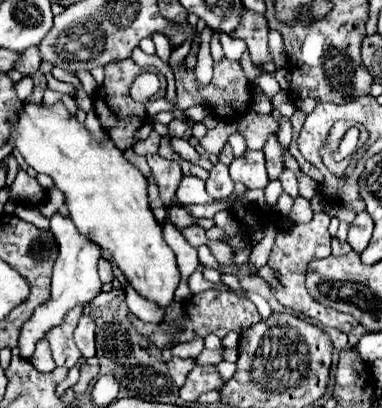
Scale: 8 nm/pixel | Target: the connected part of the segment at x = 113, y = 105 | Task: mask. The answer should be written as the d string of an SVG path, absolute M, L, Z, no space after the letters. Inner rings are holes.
M131 58L107 64L105 66L105 82L95 92L95 112L101 120L101 126L107 130L107 134L115 142L115 146L121 148L121 150L131 148L135 144L135 130L145 122L145 104L135 102L129 94L129 88L133 84L133 80L141 72L145 72L145 68L139 68ZM101 102L107 106L107 110L101 110Z

